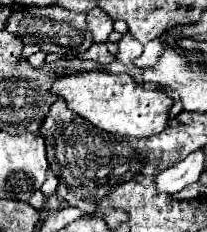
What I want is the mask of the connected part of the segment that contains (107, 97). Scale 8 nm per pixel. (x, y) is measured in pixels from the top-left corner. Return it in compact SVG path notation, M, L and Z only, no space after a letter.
M81 70L75 74L63 74L63 78L57 78L51 84L51 92L61 96L69 110L83 116L93 126L99 126L105 132L137 138L161 132L167 126L169 108L173 104L173 98L135 84L135 80L125 72L109 74L99 70Z

